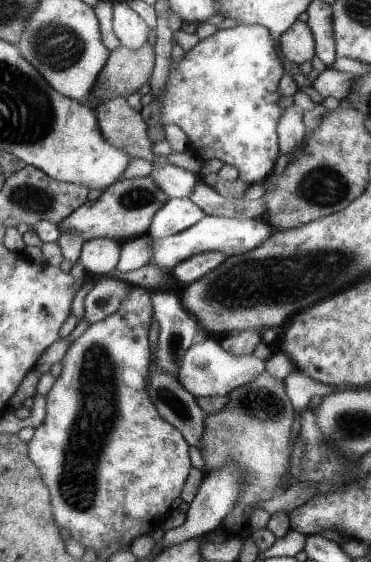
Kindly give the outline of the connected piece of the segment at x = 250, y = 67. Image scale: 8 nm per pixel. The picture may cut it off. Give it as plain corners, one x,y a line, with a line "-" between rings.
237,24
236,27
217,30
213,35
199,40
199,43
185,54
182,61
168,75
162,125
176,123
187,134
191,151
202,161
219,160
232,165
240,173
240,179
247,185
263,183
275,169
280,159
278,125
281,119
279,109
279,81
283,77
283,65
277,55
277,43
273,41
268,27
257,24

